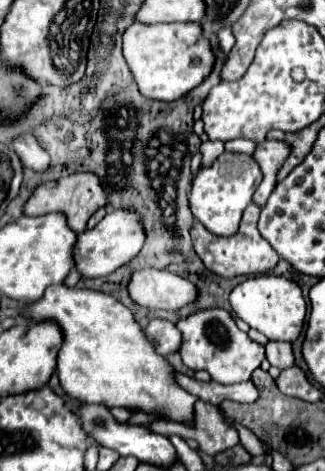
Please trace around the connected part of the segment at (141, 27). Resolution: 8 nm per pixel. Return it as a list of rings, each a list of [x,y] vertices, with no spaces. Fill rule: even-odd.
[[[134,22],[124,32],[124,58],[142,96],[172,102],[198,86],[214,64],[210,42],[202,36],[200,24],[140,24]]]

